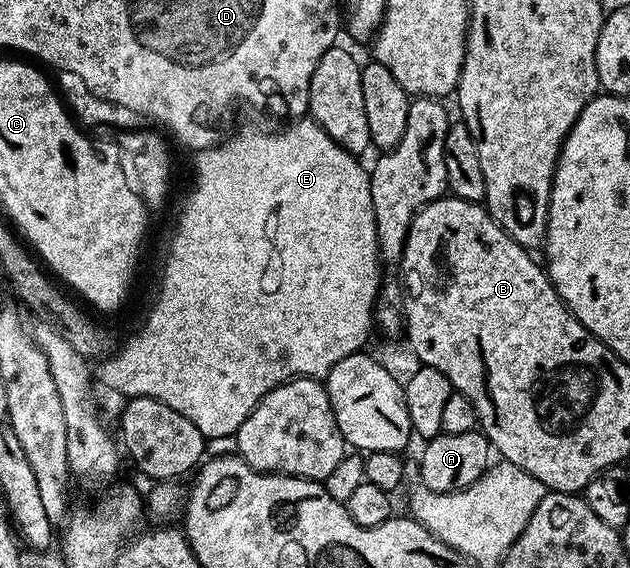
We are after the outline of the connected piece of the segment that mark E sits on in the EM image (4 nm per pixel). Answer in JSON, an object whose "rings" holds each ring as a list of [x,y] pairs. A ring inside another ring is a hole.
{"rings":[[[304,116],[298,120],[292,121],[284,130],[275,130],[270,134],[267,130],[239,130],[223,139],[219,145],[209,148],[208,150],[198,151],[194,155],[195,158],[195,183],[191,186],[191,191],[187,194],[187,199],[183,202],[183,207],[179,210],[179,219],[175,222],[175,235],[171,238],[171,247],[167,250],[167,259],[163,262],[163,275],[159,278],[159,295],[155,298],[155,303],[151,306],[151,311],[147,314],[147,319],[143,322],[143,327],[136,334],[131,334],[127,338],[127,343],[120,345],[114,352],[106,355],[98,363],[97,378],[104,382],[111,390],[116,390],[119,394],[124,394],[124,399],[133,398],[152,398],[161,404],[165,404],[169,408],[173,408],[173,412],[181,412],[181,416],[185,416],[185,420],[189,420],[200,432],[204,439],[211,438],[227,438],[230,439],[241,428],[241,424],[245,424],[245,420],[249,416],[249,412],[253,407],[269,391],[277,388],[281,384],[285,384],[291,378],[317,378],[326,379],[327,373],[333,368],[333,364],[337,364],[337,360],[345,360],[345,356],[350,354],[358,354],[364,349],[363,346],[370,336],[371,330],[373,334],[373,315],[375,313],[375,304],[381,289],[381,277],[379,278],[379,266],[381,267],[381,259],[379,256],[379,245],[377,244],[377,228],[375,227],[375,217],[373,216],[373,196],[371,195],[371,176],[368,167],[362,166],[360,159],[356,155],[350,154],[345,148],[341,148],[333,140],[333,136],[329,136],[329,132],[325,132],[325,128],[321,128],[315,123],[314,118]]]}

